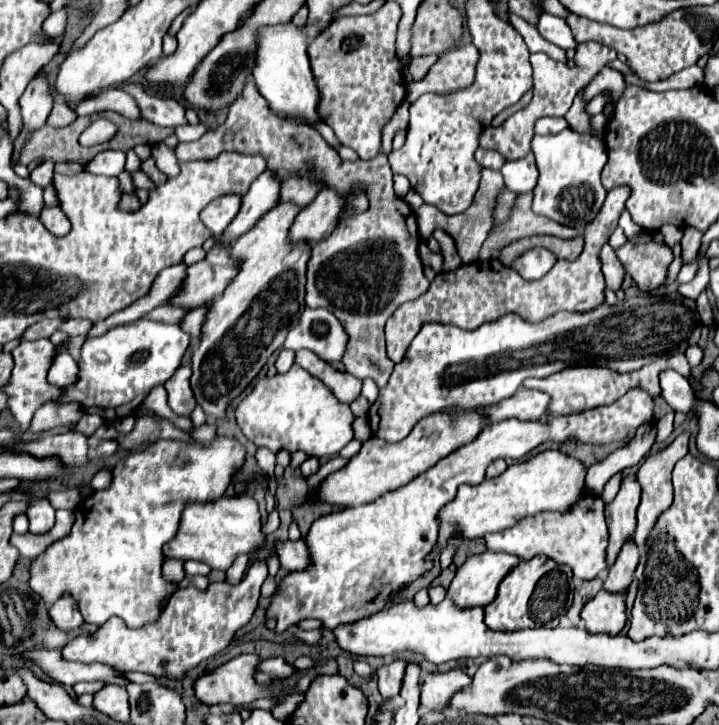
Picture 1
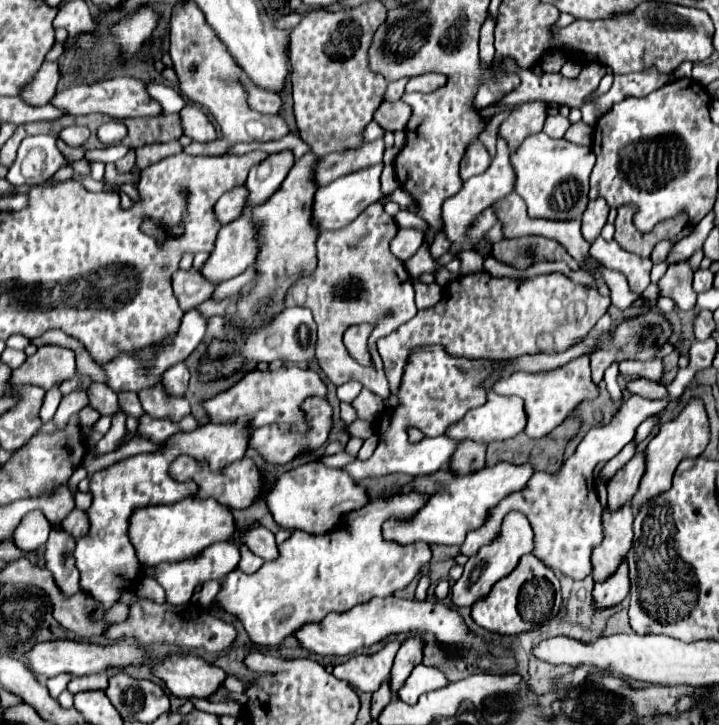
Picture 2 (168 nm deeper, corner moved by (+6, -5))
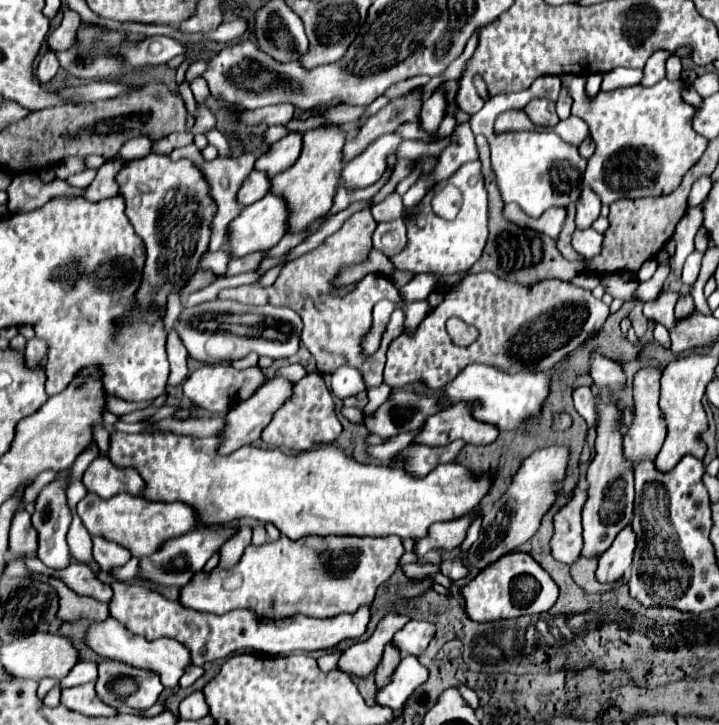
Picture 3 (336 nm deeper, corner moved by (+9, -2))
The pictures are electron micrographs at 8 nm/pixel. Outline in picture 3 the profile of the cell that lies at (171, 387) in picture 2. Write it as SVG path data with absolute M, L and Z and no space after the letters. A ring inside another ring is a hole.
M174 330L168 334L166 352L168 352L168 362L170 362L168 384L176 386L176 384L180 384L186 378L186 372L188 372L188 368L186 368L186 364L188 364L188 352L186 352L184 344L180 342L180 338L176 336Z

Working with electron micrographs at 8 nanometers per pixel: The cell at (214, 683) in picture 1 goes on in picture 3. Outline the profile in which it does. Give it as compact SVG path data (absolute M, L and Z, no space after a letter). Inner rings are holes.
M108 616L102 622L92 622L92 626L86 632L86 644L102 658L114 658L132 664L136 668L158 672L164 688L178 688L178 678L184 674L184 668L190 664L190 652L180 642L170 638L158 638L148 642L144 636L132 634L122 622L118 622L112 616Z

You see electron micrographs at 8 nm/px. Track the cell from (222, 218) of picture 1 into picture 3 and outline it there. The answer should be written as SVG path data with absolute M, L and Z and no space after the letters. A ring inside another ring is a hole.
M252 170L248 174L248 178L244 180L240 192L238 192L238 200L246 206L254 204L256 200L260 200L262 196L266 196L270 192L270 178L266 172L260 170Z

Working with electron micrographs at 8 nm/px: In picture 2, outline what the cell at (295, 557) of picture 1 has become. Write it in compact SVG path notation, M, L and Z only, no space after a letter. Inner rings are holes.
M255 527L251 531L247 531L245 535L235 535L233 543L245 543L255 555L259 555L261 559L265 561L271 561L271 559L277 559L279 557L279 547L275 543L275 535L265 529L265 527Z

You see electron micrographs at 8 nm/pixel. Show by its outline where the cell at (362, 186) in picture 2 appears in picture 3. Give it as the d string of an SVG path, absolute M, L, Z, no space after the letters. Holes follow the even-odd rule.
M396 132L380 136L360 156L356 156L344 166L342 184L354 190L354 188L366 188L378 182L386 170L388 156L396 154L400 142L402 142L402 136Z

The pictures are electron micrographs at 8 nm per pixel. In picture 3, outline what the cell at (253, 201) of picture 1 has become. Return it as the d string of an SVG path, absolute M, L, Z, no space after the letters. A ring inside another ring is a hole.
M290 132L282 140L272 144L268 148L268 152L256 160L256 168L268 172L268 176L272 178L274 174L282 172L284 168L290 168L298 160L300 150L302 150L302 134Z

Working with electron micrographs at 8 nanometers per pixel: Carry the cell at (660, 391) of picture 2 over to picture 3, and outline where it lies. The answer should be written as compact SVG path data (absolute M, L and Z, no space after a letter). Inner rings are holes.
M592 352L590 354L590 378L598 388L608 388L612 392L618 392L624 388L624 372L618 362L606 358L604 354Z

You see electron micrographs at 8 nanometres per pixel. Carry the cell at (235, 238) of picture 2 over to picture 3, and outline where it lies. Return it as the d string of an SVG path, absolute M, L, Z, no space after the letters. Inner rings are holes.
M268 192L256 204L246 206L246 210L230 224L228 246L230 246L232 256L238 258L238 256L246 256L250 252L268 250L268 248L276 246L286 232L288 232L288 206L284 204L282 196L276 196L274 192Z

